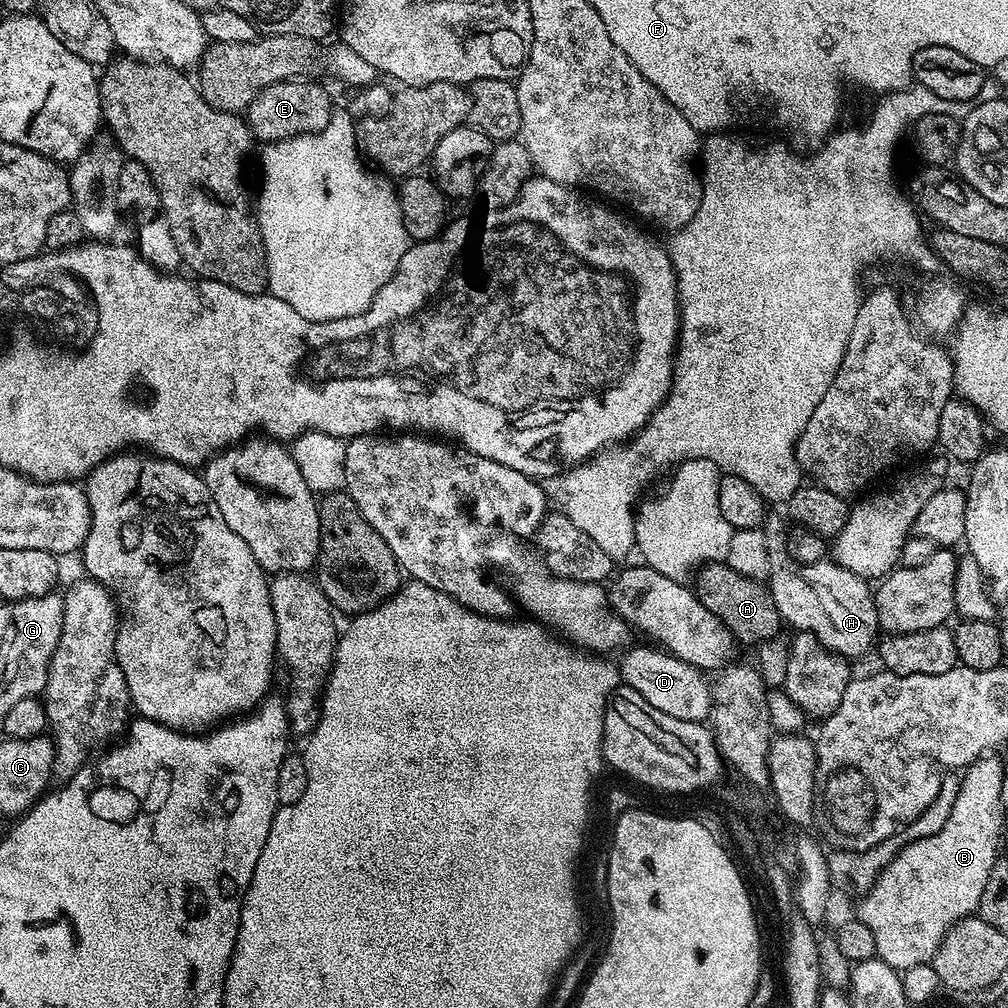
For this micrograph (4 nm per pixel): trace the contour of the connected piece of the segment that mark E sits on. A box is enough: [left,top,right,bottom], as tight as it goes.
[246,78,334,141]

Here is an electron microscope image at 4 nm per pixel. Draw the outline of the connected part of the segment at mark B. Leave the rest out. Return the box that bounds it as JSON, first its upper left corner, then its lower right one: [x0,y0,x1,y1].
[856,754,1006,972]

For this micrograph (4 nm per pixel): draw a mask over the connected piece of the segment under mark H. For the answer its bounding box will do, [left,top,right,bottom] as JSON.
[766,535,878,658]

